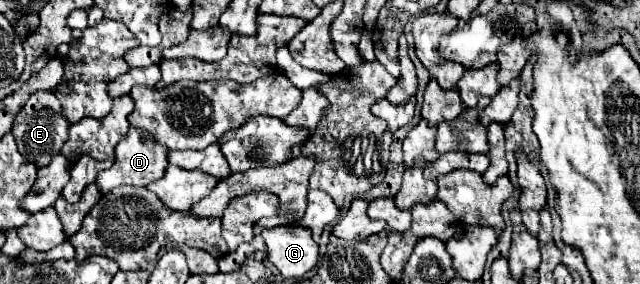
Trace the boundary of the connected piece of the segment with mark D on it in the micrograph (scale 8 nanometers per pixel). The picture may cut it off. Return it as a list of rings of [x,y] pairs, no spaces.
[[[129,129],[127,137],[115,147],[115,163],[101,171],[97,177],[97,185],[101,187],[103,193],[111,191],[113,187],[119,185],[135,185],[135,187],[145,187],[149,183],[153,183],[155,179],[163,177],[165,169],[167,169],[167,149],[163,149],[163,145],[159,145],[149,133],[143,133],[143,129]]]

